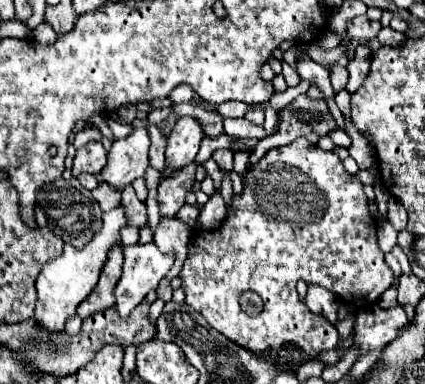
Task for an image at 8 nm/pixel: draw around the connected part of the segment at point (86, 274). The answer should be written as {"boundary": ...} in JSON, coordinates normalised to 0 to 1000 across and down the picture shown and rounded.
{"boundary":[[[266,542],[261,552],[242,557],[242,594],[205,630],[195,646],[176,646],[167,635],[153,635],[153,651],[139,672],[111,682],[101,693],[92,724],[87,724],[87,802],[82,802],[82,833],[96,859],[111,859],[115,870],[139,870],[153,865],[153,844],[167,823],[176,823],[181,797],[205,776],[205,766],[224,750],[233,729],[238,693],[252,672],[252,651],[266,635],[280,635],[280,594],[294,589],[294,552],[285,542]]]}

